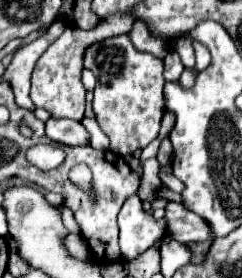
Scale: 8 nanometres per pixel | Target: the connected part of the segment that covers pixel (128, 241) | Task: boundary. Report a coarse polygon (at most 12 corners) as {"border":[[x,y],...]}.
{"border":[[139,196],[119,212],[119,248],[133,260],[169,226],[145,212]]}

